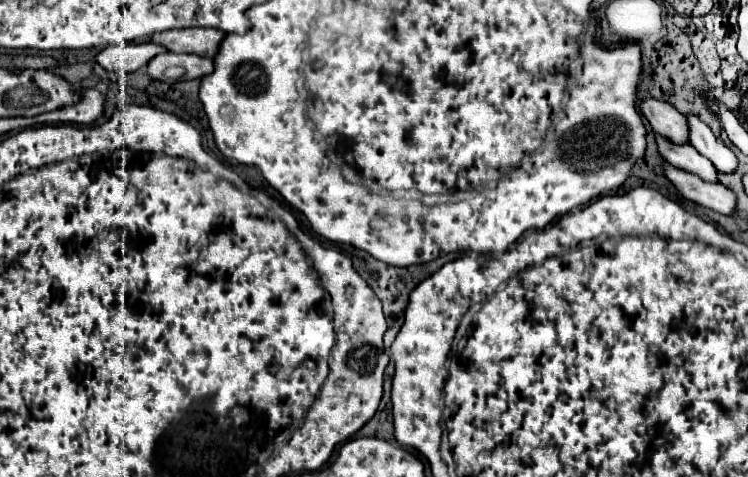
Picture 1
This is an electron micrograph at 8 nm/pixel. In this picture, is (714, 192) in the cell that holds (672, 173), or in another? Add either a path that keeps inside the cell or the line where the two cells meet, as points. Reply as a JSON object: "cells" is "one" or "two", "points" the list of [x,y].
{"cells":"one","points":[[693,180]]}

